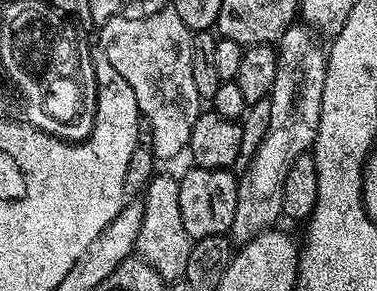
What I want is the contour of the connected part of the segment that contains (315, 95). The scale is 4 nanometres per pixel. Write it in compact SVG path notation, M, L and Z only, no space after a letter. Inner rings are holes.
M294 26L285 31L275 45L275 86L268 99L271 102L271 122L267 126L267 134L263 134L263 142L259 142L259 150L255 150L255 158L249 161L244 169L245 177L242 175L237 185L235 222L228 231L234 245L246 244L260 232L270 231L276 225L273 223L279 218L282 219L283 182L287 182L287 170L291 170L294 160L306 155L313 147L313 139L319 130L319 116L323 110L324 83L327 82L327 52L323 44L321 48L320 42L322 43L314 29L308 26Z

